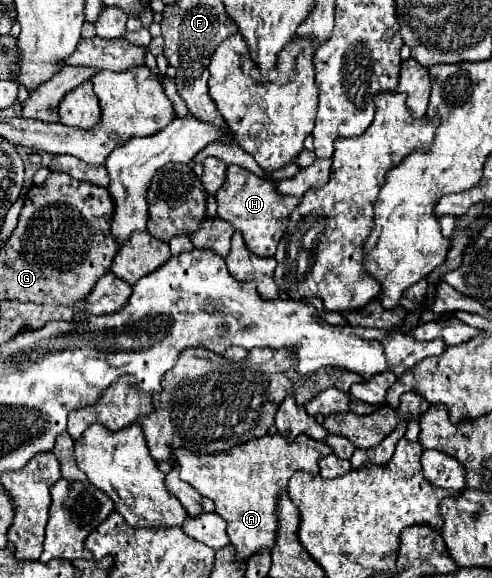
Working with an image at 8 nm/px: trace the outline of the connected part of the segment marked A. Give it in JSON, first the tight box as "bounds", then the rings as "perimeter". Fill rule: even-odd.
{"bounds":[172,433,322,561],"perimeter":[[[280,433],[250,439],[224,453],[198,455],[186,449],[172,449],[172,457],[180,469],[180,479],[190,483],[202,497],[210,497],[216,513],[226,521],[226,533],[236,549],[238,561],[246,561],[258,549],[272,549],[276,537],[276,501],[278,491],[288,487],[288,479],[296,471],[318,475],[322,451],[318,443],[288,443]]]}

